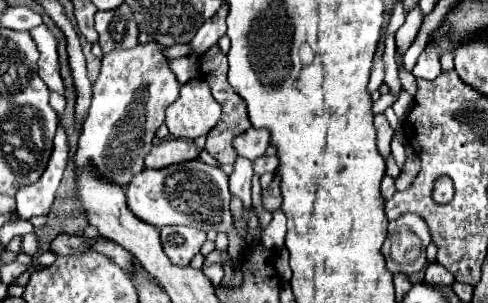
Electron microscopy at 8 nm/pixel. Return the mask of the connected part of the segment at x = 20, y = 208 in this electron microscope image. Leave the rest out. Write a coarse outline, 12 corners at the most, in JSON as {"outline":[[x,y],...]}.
{"outline":[[60,127],[42,177],[16,191],[16,211],[32,219],[50,211],[68,159]]}

